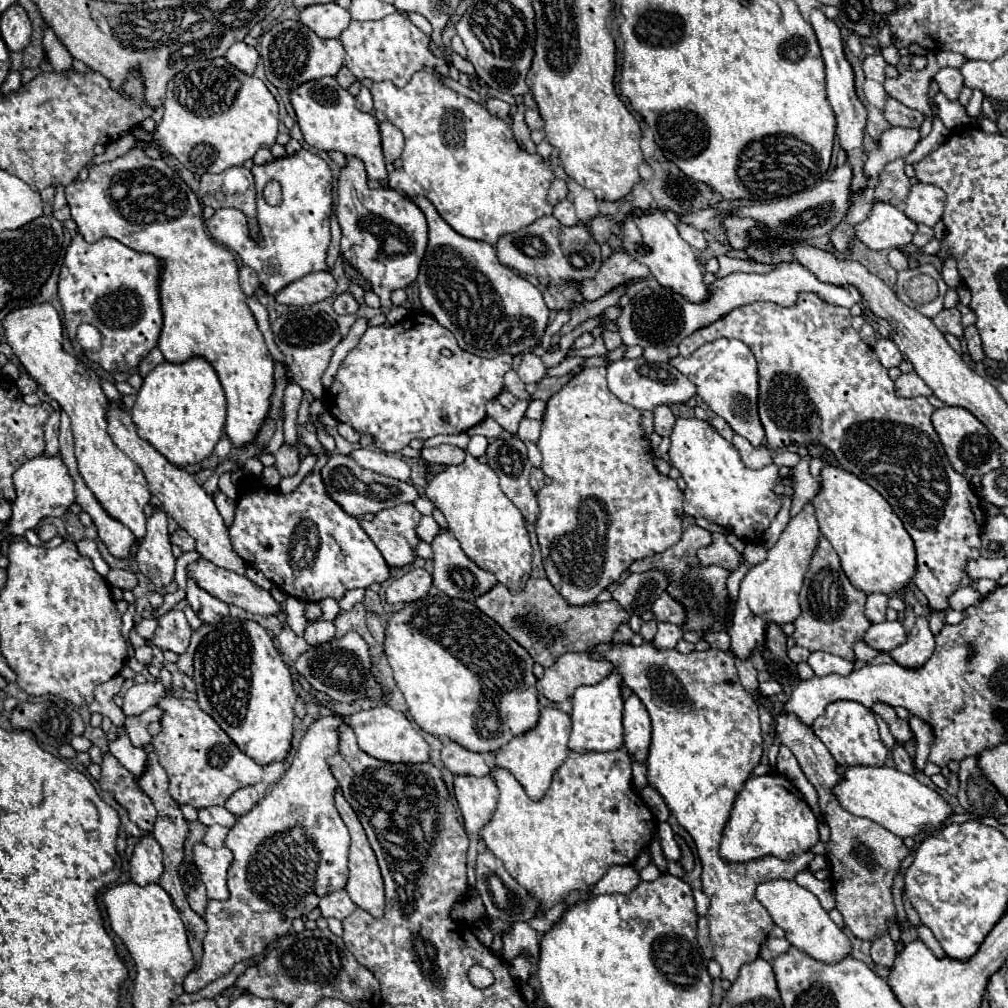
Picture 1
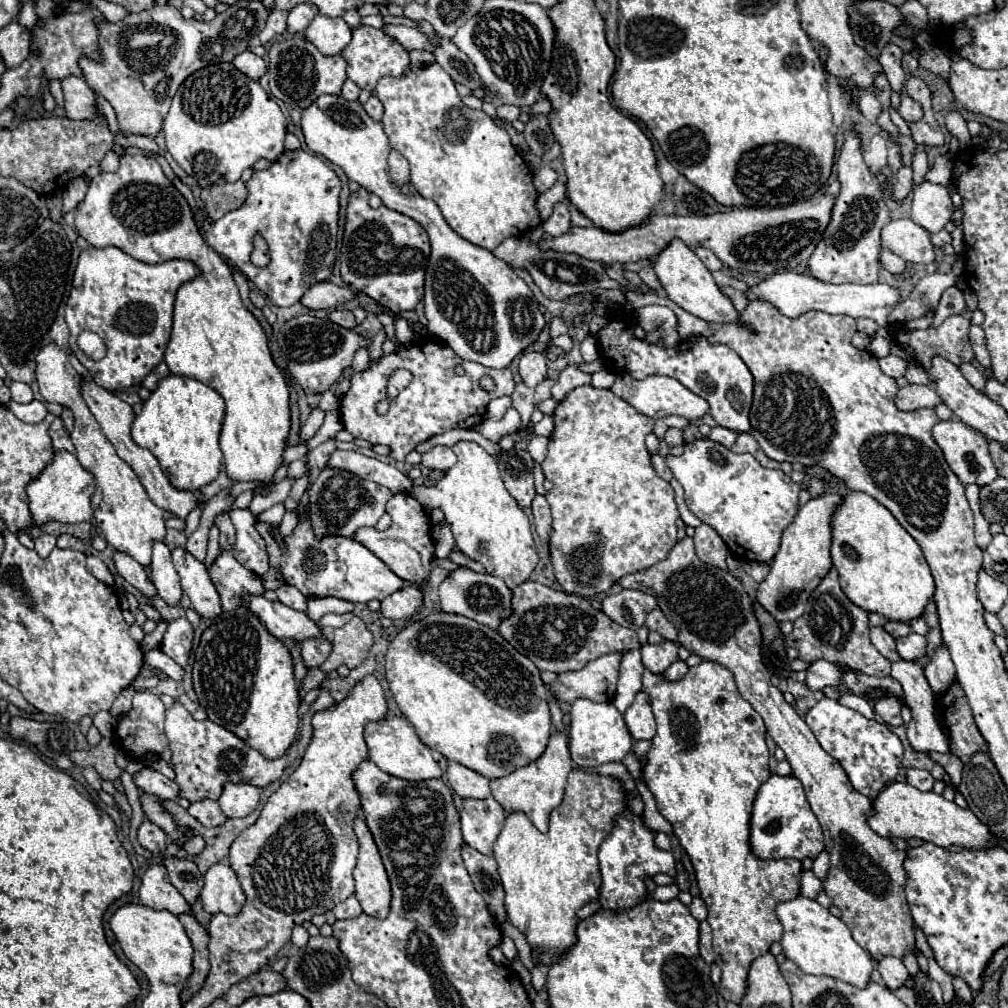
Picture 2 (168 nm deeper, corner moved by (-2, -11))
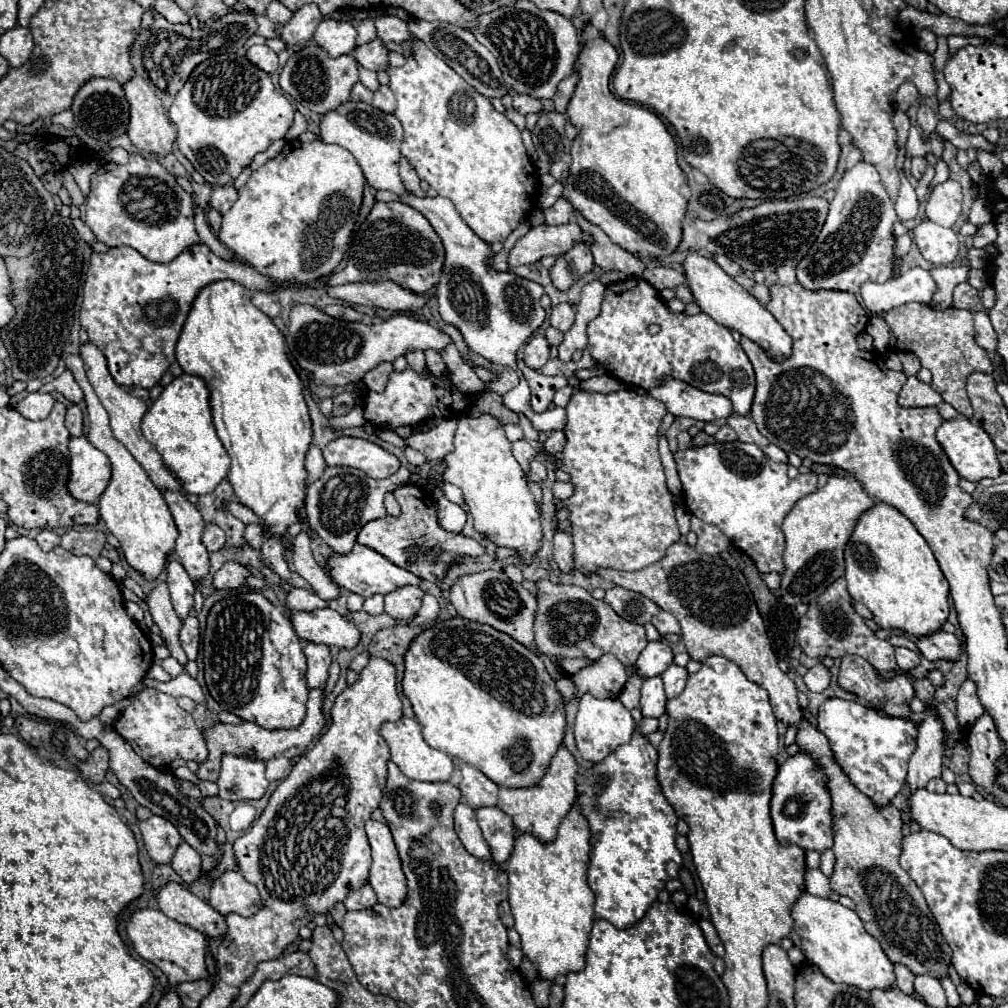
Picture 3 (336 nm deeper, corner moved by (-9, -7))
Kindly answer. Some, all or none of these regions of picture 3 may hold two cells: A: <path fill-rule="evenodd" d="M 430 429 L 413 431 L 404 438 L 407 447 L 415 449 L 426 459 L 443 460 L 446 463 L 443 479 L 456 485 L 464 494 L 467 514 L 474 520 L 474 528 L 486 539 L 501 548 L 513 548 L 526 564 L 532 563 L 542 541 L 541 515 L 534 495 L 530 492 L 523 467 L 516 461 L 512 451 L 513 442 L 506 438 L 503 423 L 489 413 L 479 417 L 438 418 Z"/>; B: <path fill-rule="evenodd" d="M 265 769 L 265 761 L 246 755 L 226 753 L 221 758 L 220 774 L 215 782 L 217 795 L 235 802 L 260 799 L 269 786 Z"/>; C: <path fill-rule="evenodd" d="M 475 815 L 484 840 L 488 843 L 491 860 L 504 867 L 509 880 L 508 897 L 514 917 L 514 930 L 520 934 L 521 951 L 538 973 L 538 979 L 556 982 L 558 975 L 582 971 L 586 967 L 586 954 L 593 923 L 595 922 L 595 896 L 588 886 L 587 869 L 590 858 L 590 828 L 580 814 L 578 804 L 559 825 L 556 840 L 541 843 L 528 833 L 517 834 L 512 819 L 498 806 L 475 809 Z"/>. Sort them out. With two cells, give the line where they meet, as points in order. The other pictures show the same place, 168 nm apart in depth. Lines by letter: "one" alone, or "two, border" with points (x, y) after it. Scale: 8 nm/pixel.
A: two, border (458, 419), (452, 440), (453, 449), (443, 459)
B: one
C: two, border (516, 833), (512, 851), (503, 864), (504, 866)

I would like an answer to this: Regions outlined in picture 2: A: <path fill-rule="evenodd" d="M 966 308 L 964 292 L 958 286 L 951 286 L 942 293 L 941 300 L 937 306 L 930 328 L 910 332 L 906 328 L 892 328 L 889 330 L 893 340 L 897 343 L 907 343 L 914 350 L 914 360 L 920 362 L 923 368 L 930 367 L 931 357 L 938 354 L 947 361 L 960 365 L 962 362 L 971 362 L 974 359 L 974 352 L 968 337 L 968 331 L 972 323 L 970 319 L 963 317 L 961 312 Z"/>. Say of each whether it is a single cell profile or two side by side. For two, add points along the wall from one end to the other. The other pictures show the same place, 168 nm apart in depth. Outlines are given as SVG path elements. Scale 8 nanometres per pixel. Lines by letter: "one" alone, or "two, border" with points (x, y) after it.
A: two, border (960, 314), (950, 314), (937, 326), (930, 328)

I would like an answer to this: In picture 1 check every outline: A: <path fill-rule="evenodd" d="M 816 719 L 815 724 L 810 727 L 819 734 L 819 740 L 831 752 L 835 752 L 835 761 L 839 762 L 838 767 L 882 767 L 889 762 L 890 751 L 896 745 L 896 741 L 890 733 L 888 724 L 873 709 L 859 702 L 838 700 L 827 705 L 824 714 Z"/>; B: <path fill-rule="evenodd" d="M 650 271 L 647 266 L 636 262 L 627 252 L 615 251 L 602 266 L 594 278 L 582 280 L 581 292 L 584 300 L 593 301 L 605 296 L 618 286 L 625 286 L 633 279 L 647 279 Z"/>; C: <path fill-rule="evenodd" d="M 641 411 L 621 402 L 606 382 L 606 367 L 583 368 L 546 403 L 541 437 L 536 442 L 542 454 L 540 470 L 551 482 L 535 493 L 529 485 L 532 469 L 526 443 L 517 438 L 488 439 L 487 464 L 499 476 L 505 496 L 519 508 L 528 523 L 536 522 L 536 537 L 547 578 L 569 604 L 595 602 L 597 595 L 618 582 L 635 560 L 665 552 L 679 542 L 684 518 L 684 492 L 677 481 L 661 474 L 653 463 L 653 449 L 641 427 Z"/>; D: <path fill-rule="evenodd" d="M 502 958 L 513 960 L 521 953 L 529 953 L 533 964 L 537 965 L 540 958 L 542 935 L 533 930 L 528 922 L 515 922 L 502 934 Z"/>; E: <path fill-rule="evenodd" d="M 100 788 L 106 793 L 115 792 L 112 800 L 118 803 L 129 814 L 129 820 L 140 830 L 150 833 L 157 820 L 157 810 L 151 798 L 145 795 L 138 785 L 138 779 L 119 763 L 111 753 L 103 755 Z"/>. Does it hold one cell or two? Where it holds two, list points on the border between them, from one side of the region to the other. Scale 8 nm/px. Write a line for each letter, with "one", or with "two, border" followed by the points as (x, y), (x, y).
A: two, border (871, 709), (870, 712), (875, 719), (878, 729), (878, 737), (889, 751)
B: one
C: two, border (536, 493), (538, 508), (536, 521)
D: one
E: one

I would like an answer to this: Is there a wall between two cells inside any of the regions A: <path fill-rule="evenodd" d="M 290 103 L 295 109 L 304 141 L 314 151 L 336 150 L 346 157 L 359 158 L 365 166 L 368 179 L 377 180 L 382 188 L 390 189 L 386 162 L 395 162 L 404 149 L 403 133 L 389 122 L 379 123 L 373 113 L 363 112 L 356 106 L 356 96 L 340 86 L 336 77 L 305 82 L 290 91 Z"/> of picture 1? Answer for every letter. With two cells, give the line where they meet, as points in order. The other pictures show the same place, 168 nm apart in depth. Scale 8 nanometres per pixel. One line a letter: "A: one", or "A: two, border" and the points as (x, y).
A: two, border (380, 123), (378, 128), (381, 151), (386, 161)

